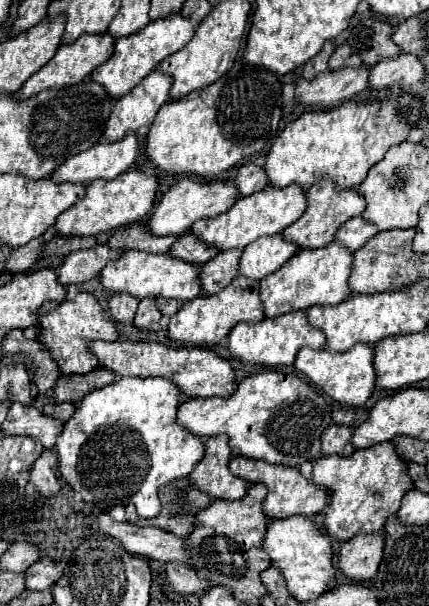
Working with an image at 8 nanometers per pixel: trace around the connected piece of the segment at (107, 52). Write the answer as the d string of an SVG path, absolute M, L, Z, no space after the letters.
M104 33L104 35L82 35L76 39L76 43L72 45L60 45L56 55L40 69L36 71L22 87L20 91L16 93L18 99L28 99L28 97L34 97L36 93L44 91L44 89L58 89L58 87L66 87L66 85L76 85L80 83L94 67L102 65L110 55L114 53L114 37Z

